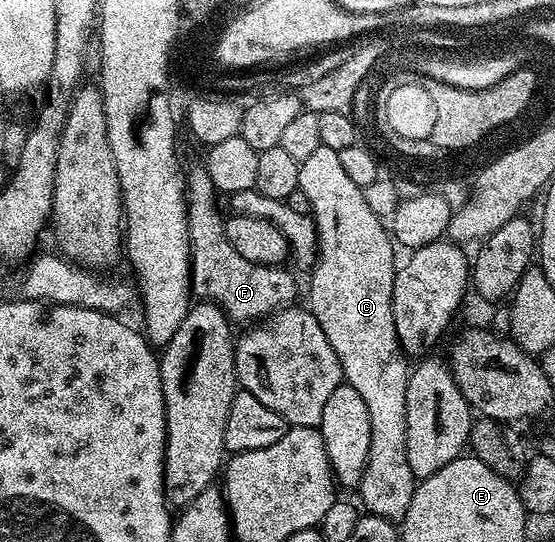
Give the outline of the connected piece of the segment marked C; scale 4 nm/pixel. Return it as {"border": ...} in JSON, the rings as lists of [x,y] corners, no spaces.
{"border":[[[319,146],[317,152],[309,155],[309,160],[299,163],[299,189],[305,192],[305,196],[309,196],[310,215],[315,219],[317,239],[317,257],[309,274],[311,287],[307,290],[307,298],[311,301],[309,309],[317,324],[321,324],[325,340],[329,340],[329,344],[333,344],[333,352],[337,352],[346,385],[357,388],[369,412],[369,460],[357,487],[358,501],[366,513],[398,523],[409,508],[409,500],[413,500],[417,479],[409,468],[409,456],[405,452],[405,392],[409,359],[403,352],[403,345],[399,343],[393,320],[397,246],[384,219],[377,217],[370,210],[369,204],[365,204],[363,187],[349,180],[338,150]]]}

